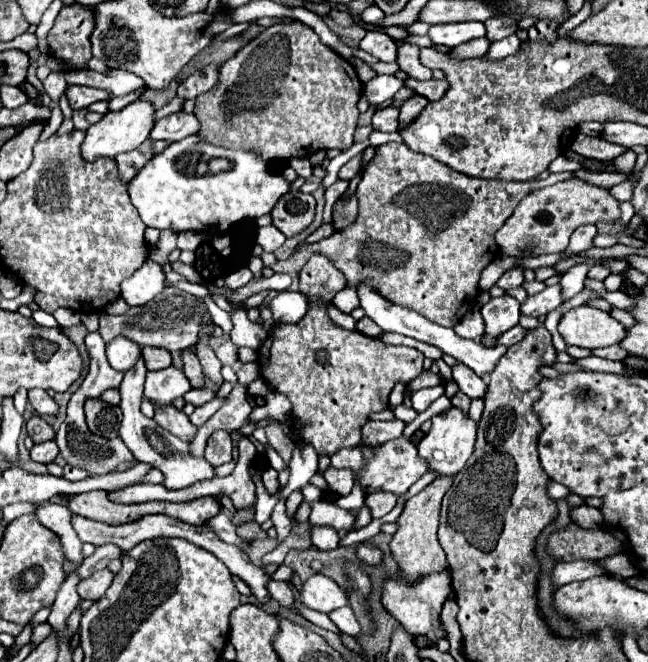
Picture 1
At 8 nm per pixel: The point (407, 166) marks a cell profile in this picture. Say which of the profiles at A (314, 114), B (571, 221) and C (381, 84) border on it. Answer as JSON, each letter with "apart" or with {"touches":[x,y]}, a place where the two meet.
{"A":"apart","B":{"touches":[515,207]},"C":"apart"}

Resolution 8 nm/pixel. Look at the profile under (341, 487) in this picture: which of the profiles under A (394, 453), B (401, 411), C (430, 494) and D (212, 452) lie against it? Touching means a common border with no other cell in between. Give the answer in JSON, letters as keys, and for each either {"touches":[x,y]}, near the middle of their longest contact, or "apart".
{"A":{"touches":[342,468]},"B":"apart","C":"apart","D":"apart"}

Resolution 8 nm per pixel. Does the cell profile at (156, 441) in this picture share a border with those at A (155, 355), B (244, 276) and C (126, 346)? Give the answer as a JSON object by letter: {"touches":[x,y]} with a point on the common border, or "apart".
{"A":{"touches":[144,362]},"B":"apart","C":{"touches":[133,364]}}

